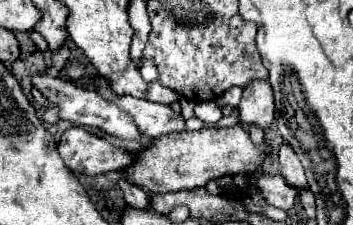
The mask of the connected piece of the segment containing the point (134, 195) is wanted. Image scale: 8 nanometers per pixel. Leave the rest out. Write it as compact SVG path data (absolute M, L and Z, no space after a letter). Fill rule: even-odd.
M123 177L117 181L117 185L123 191L123 197L131 207L135 207L135 209L147 209L149 207L149 195L143 193L143 189L139 189L137 185L131 185L131 181L123 181Z

